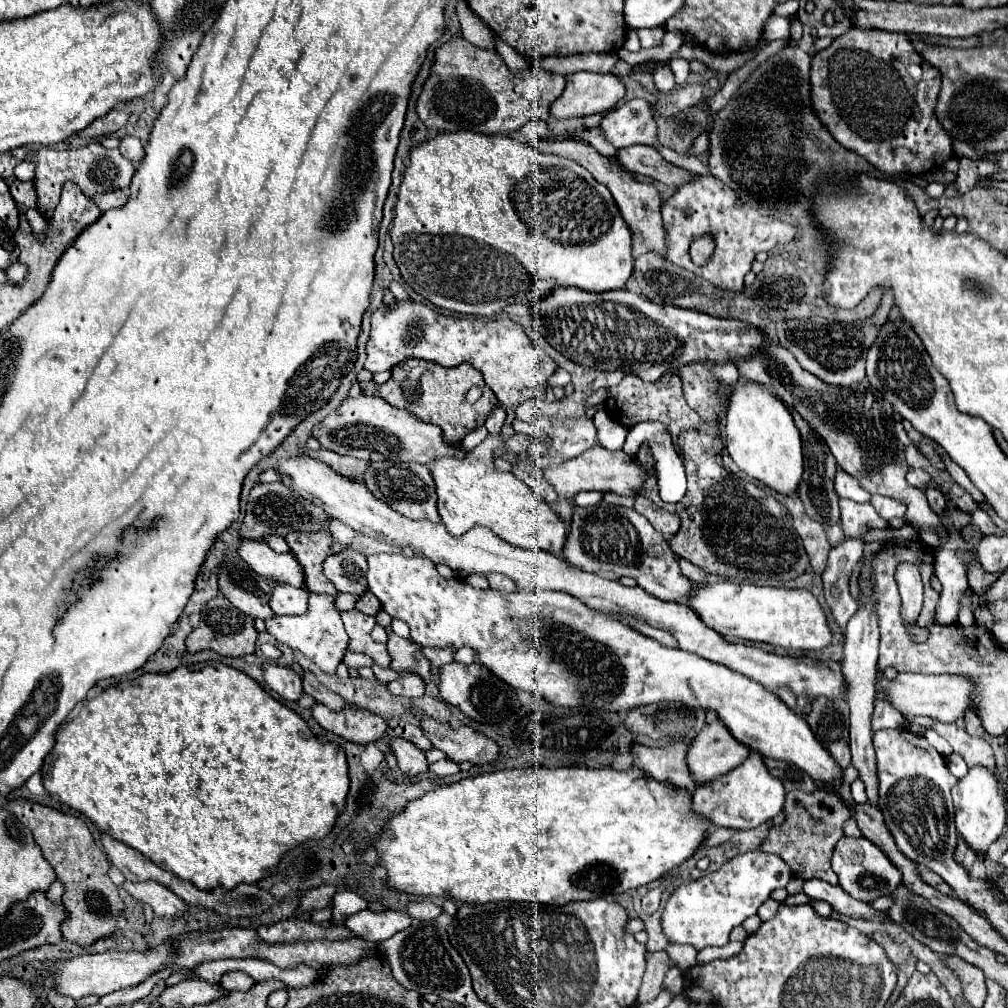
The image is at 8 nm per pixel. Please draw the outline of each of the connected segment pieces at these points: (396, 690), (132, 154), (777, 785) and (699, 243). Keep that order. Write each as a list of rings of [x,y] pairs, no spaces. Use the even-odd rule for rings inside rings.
[[[400,673],[398,681],[388,683],[388,691],[394,697],[406,697],[406,699],[416,699],[424,695],[424,681],[420,677],[410,675],[410,673]]]
[[[122,137],[118,149],[120,149],[122,157],[130,159],[136,167],[140,165],[140,161],[142,161],[142,157],[144,157],[144,147],[142,147],[142,143],[140,143],[138,137]]]
[[[750,753],[748,761],[744,765],[738,765],[738,769],[732,769],[728,777],[720,777],[716,785],[704,785],[704,789],[696,789],[692,799],[692,809],[714,823],[716,827],[726,829],[754,829],[772,817],[776,817],[782,811],[784,805],[784,787],[776,777],[772,777],[762,761],[762,755]]]
[[[702,235],[702,237],[698,237],[698,239],[692,241],[692,245],[690,245],[690,257],[692,257],[692,261],[696,261],[696,265],[704,265],[704,263],[710,261],[714,249],[716,249],[714,237],[712,235],[710,237]]]

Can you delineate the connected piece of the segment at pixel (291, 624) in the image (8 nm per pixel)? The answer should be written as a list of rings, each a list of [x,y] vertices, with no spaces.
[[[310,593],[310,607],[306,615],[298,617],[272,617],[272,621],[266,621],[266,629],[270,635],[276,637],[278,643],[300,651],[304,657],[314,661],[320,669],[328,674],[336,673],[338,665],[342,663],[344,655],[348,653],[350,637],[344,631],[340,613],[334,609],[334,599],[328,595],[316,595]]]

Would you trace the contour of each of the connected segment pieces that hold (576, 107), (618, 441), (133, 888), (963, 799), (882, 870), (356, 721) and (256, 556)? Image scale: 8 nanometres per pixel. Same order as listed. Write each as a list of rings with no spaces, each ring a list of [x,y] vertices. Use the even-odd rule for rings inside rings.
[[[580,71],[566,77],[562,95],[552,103],[552,117],[572,119],[606,113],[622,97],[624,85],[616,75],[596,75]]]
[[[600,409],[594,415],[594,425],[598,431],[598,441],[602,447],[606,449],[622,449],[624,439],[628,435],[628,429],[624,429],[624,425],[620,425],[618,421],[612,421],[612,417],[608,417],[608,413],[604,409]]]
[[[126,881],[124,889],[132,897],[148,903],[158,917],[178,919],[178,917],[182,917],[188,911],[186,903],[180,897],[176,897],[172,891],[168,891],[166,887],[162,887],[156,881],[144,881],[144,883],[130,883],[130,881]]]
[[[984,767],[970,769],[966,777],[962,777],[952,789],[952,799],[956,807],[956,829],[960,839],[976,853],[986,855],[988,847],[1002,835],[1006,827],[1006,809],[998,791],[998,781]]]
[[[844,835],[834,847],[832,869],[840,879],[840,887],[846,893],[850,893],[854,899],[860,899],[860,901],[866,901],[866,903],[870,903],[878,897],[890,895],[902,883],[900,869],[888,859],[888,855],[878,845],[874,845],[866,837]]]
[[[324,705],[312,707],[312,717],[318,721],[318,725],[350,743],[356,745],[368,745],[384,739],[386,735],[386,721],[378,715],[372,715],[368,711],[362,711],[358,707],[348,709],[348,713],[332,713]]]
[[[244,541],[240,545],[240,557],[264,579],[276,583],[290,583],[304,587],[304,569],[292,553],[278,555],[266,543]]]

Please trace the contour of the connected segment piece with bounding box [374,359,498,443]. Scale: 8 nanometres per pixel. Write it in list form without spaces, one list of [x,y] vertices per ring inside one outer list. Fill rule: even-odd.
[[[406,359],[392,367],[392,377],[388,383],[384,383],[380,389],[374,389],[376,395],[386,399],[392,407],[402,407],[416,417],[420,417],[424,423],[434,423],[442,427],[444,437],[450,443],[460,443],[466,433],[474,431],[476,427],[484,425],[488,415],[498,407],[498,399],[490,387],[486,387],[484,377],[478,369],[472,365],[460,365],[456,369],[446,369],[436,363],[428,363],[424,359]],[[478,385],[482,389],[482,399],[476,403],[466,403],[464,393]]]

